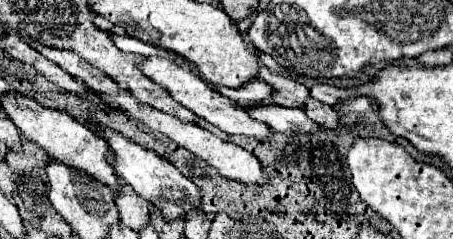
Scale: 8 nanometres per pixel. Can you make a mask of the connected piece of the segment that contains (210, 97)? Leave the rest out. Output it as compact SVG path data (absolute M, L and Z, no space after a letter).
M150 55L150 57L146 57L142 61L140 71L148 79L152 79L160 87L164 87L182 107L190 109L192 113L196 113L204 121L220 127L224 133L230 133L230 135L246 135L246 137L256 137L256 139L270 139L270 129L264 123L254 121L252 117L248 117L248 111L244 111L244 107L240 107L232 99L220 95L216 89L208 87L208 83L204 83L198 75L194 75L190 69L184 69L182 65L176 65L172 59Z

